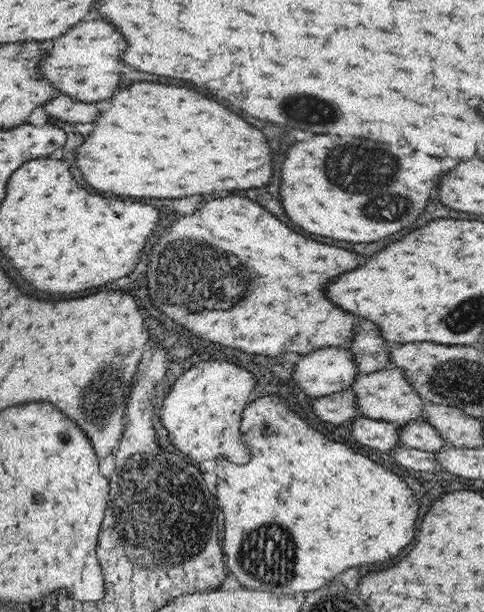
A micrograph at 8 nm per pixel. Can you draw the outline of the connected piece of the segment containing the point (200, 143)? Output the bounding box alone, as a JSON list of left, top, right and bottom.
[76,83,272,199]

